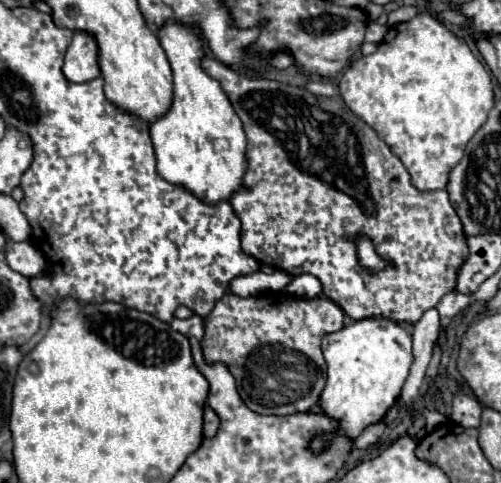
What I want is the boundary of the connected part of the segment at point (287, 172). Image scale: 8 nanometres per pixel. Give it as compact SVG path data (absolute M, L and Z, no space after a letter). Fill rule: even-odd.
M209 56L201 60L201 68L221 84L247 134L249 168L243 186L231 196L231 206L241 220L241 246L245 254L291 276L315 276L323 286L323 296L339 304L353 320L377 316L415 324L423 310L437 306L441 296L455 290L455 270L467 258L467 242L447 192L417 190L403 162L371 126L347 110L341 96L323 98L305 88L251 78ZM355 234L367 234L379 254L395 262L395 270L367 274L355 262Z

